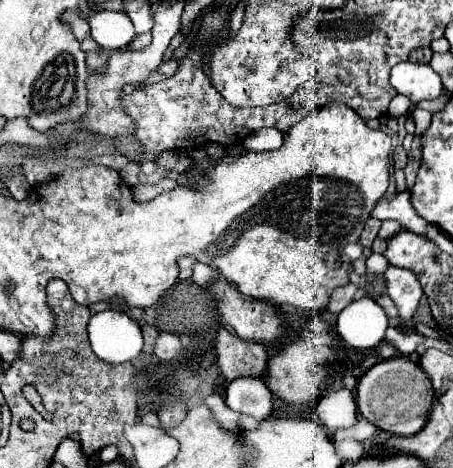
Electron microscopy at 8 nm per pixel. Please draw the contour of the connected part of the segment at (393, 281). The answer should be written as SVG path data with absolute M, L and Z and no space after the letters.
M389 265L385 273L385 281L387 281L387 295L395 303L399 311L399 319L409 323L423 295L423 289L416 275L412 271L403 271L399 267Z

